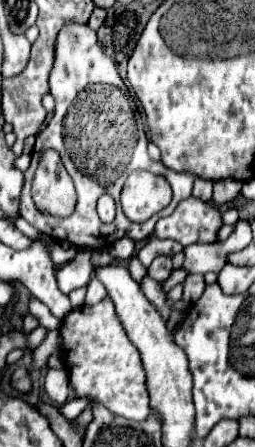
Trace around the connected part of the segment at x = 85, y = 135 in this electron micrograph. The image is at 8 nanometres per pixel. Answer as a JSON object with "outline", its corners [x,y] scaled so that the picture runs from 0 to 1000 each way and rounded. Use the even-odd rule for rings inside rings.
{"outline":[[[259,56],[235,69],[235,83],[220,92],[220,145],[196,163],[196,208],[220,221],[220,248],[188,280],[141,302],[141,329],[125,342],[125,365],[94,387],[94,418],[78,432],[78,481],[149,517],[188,526],[212,539],[267,539],[290,553],[314,557],[392,557],[431,553],[447,539],[478,530],[510,530],[518,539],[573,535],[596,517],[620,490],[659,485],[690,459],[753,436],[753,409],[761,391],[714,383],[714,387],[659,387],[627,365],[596,360],[580,347],[584,313],[561,289],[541,293],[533,271],[533,230],[510,213],[502,195],[486,190],[455,136],[431,132],[400,105],[384,101],[376,74],[345,65],[337,56]],[[220,333],[243,351],[243,365],[282,391],[282,405],[306,427],[306,459],[298,472],[259,494],[188,494],[180,481],[165,481],[118,441],[118,414],[125,396],[149,369],[149,356],[165,338]],[[518,383],[588,383],[612,391],[643,391],[682,427],[675,454],[612,477],[573,499],[518,499],[494,490],[494,481],[471,468],[471,427],[494,405],[494,396]],[[392,436],[439,436],[455,450],[455,490],[431,503],[408,503],[376,477],[376,450]]]}

